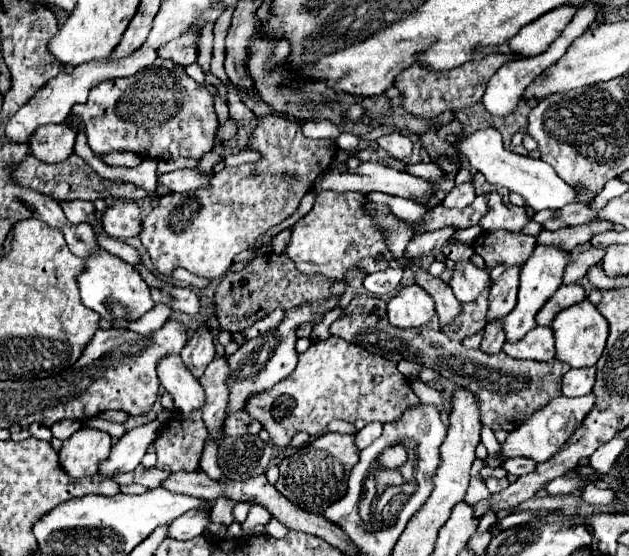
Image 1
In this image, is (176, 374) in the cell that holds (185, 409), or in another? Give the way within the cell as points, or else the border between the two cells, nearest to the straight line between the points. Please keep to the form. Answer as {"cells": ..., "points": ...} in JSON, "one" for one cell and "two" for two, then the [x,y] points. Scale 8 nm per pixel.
{"cells":"one","points":[[178,386]]}

